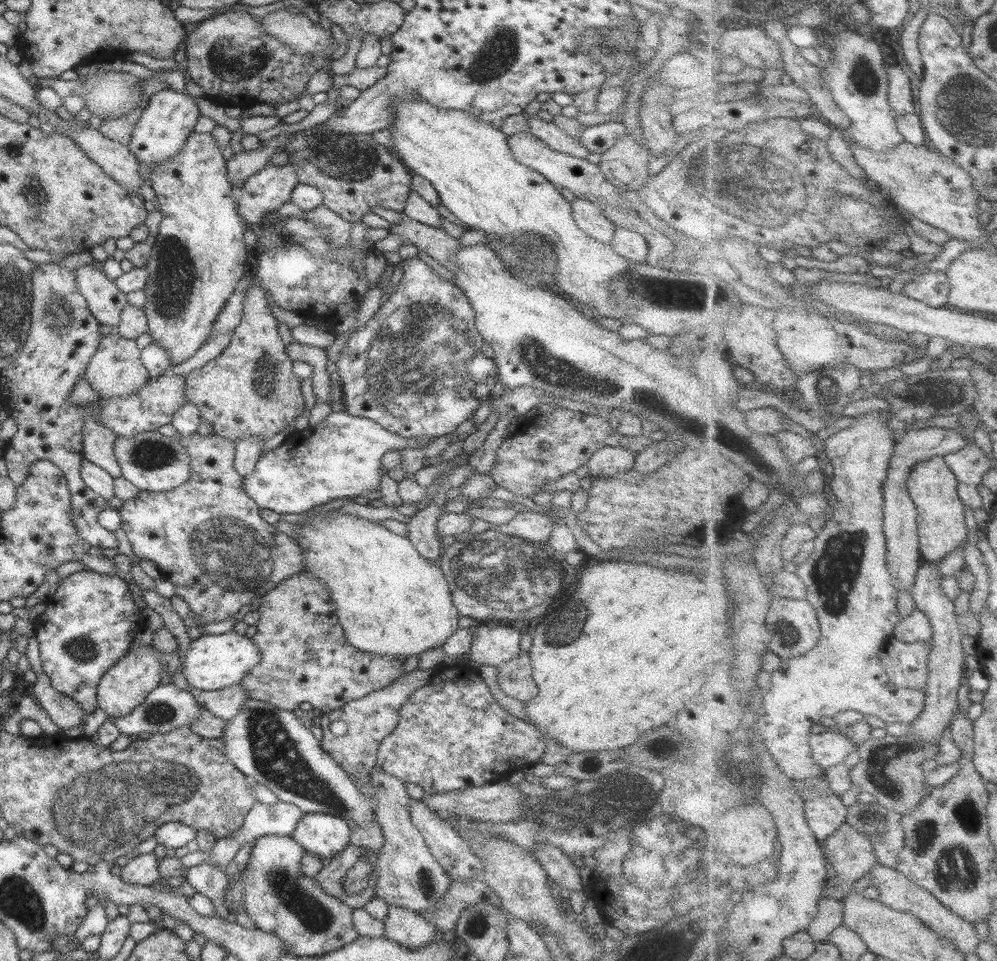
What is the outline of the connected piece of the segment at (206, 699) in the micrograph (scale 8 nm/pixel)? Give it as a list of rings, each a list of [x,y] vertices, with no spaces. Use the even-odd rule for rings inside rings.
[[[240,683],[231,684],[220,690],[190,690],[194,698],[209,710],[214,716],[222,720],[232,720],[240,710],[240,707],[247,701],[247,690]]]

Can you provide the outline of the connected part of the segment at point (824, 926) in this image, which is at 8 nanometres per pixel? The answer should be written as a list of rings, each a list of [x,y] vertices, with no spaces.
[[[823,897],[820,912],[808,932],[817,942],[828,942],[832,933],[845,925],[845,902],[832,897]]]

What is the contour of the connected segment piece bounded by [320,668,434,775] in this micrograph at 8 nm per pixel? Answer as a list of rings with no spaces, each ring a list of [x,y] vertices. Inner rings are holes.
[[[415,669],[404,673],[392,684],[371,692],[358,700],[351,700],[348,704],[321,715],[320,726],[323,730],[322,748],[348,774],[368,774],[377,768],[378,747],[396,726],[399,719],[399,708],[409,699],[409,696],[422,685],[428,684],[434,677],[434,669]],[[334,720],[343,720],[348,729],[343,736],[336,736],[330,732],[330,724]]]

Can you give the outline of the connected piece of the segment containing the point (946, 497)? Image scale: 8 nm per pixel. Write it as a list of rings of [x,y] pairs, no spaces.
[[[935,456],[914,467],[907,485],[919,509],[919,533],[924,561],[932,561],[938,565],[951,552],[964,547],[970,534],[966,524],[966,504],[962,501],[960,492],[960,480],[945,456]]]

